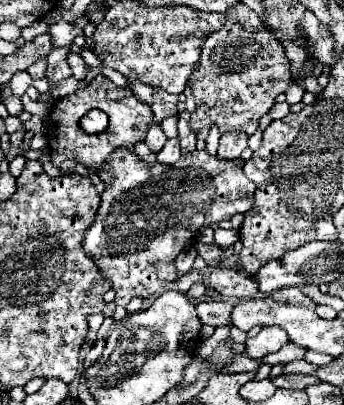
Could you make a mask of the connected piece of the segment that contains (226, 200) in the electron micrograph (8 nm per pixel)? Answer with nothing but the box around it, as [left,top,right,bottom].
[81,147,255,307]

